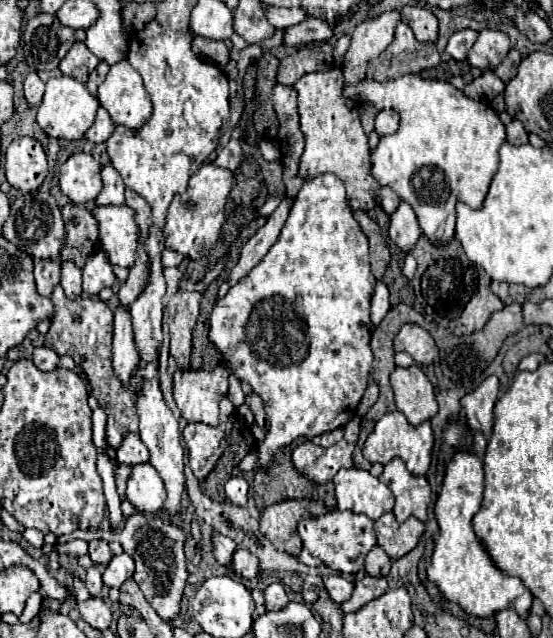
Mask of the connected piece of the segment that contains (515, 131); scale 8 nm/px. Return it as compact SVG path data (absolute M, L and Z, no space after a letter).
M513 120L507 126L507 142L509 144L525 144L527 142L527 132L519 120Z

